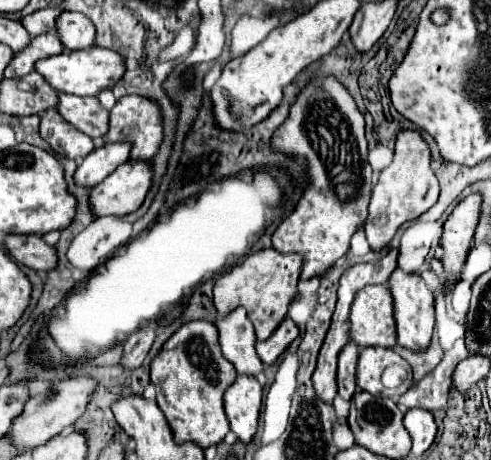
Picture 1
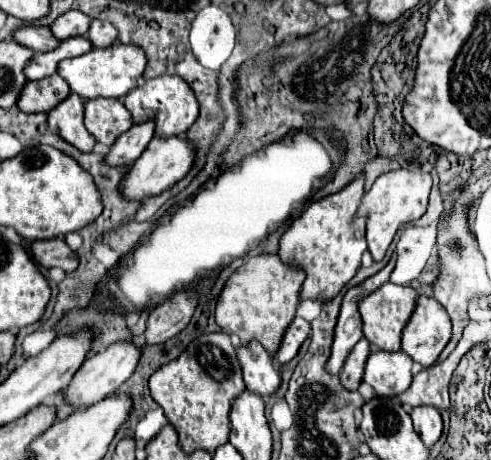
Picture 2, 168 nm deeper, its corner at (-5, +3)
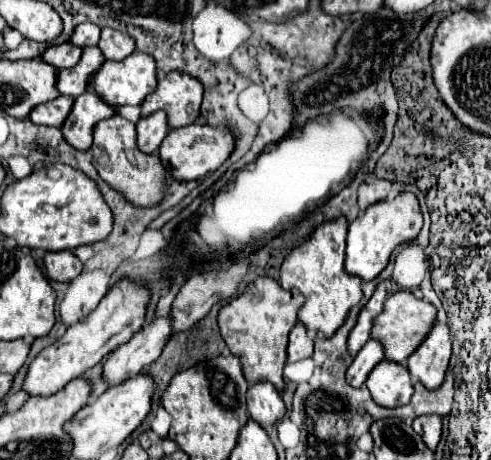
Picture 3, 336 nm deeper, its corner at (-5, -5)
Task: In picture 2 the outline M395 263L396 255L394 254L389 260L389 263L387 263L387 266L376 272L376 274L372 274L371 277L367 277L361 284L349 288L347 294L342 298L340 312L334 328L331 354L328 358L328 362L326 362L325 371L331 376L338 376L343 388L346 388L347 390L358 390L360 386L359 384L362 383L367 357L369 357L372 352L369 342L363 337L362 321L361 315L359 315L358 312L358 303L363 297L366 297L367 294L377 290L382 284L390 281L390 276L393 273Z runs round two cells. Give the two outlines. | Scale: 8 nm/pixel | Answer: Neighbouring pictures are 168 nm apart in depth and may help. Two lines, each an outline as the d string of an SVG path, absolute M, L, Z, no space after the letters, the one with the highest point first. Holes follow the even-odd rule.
M396 255L387 263L382 270L367 277L365 281L347 290L334 328L331 354L326 362L325 371L331 376L338 376L342 372L347 356L353 346L363 337L361 315L358 312L358 303L367 294L377 290L382 284L390 281L390 276L396 263Z
M361 337L359 342L353 346L344 362L340 378L343 388L350 391L357 391L362 383L367 357L372 349L366 338Z

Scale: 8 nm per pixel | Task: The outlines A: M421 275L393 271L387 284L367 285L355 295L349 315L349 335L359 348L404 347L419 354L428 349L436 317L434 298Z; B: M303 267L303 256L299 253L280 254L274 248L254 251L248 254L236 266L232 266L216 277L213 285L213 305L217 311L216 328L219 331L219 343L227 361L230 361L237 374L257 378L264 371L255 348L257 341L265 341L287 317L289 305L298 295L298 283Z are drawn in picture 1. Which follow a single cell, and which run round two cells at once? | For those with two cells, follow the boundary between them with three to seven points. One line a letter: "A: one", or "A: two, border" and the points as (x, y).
A: two, border (388, 283), (393, 300), (397, 345)
B: two, border (217, 316), (227, 314), (237, 306), (240, 306), (245, 311), (257, 340)

